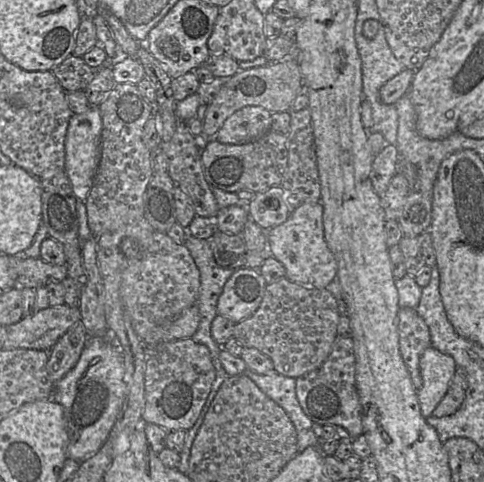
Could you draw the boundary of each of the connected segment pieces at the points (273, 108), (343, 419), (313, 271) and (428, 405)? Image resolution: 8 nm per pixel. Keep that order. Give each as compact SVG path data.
M282 59L265 66L239 70L223 82L219 92L208 104L202 134L209 139L215 138L226 119L246 106L259 106L271 113L288 111L302 85L303 78L299 64L292 60Z
M337 335L331 352L326 361L317 369L296 378L296 395L304 413L320 425L338 425L347 430L351 438L363 434L363 427L360 414L360 402L355 380L355 354L353 339Z
M321 202L304 203L292 208L284 223L266 231L269 253L283 264L286 278L291 282L306 288L323 289L337 277L337 262L324 236Z
M428 347L420 357L419 367L423 384L417 396L421 414L427 418L446 394L457 365L452 356Z

